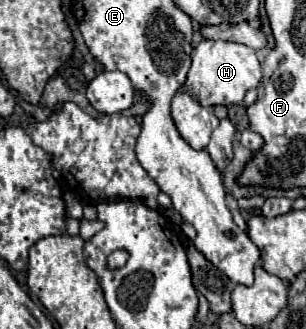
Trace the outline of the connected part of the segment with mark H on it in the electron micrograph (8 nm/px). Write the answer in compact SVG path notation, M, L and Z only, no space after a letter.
M202 39L192 53L192 65L186 77L186 87L206 107L238 105L242 103L248 89L260 85L260 77L262 77L262 67L254 49L242 43Z

